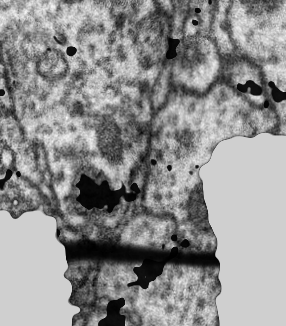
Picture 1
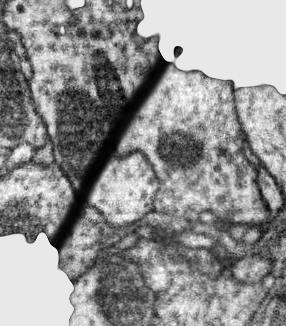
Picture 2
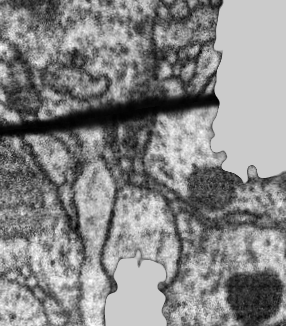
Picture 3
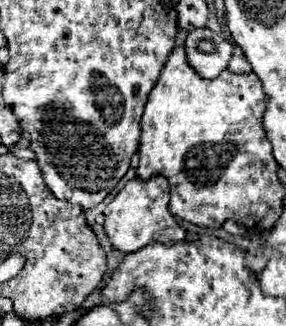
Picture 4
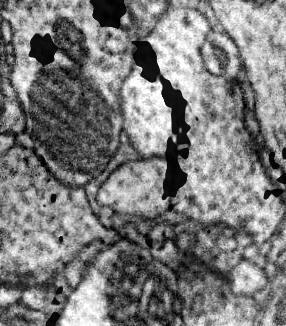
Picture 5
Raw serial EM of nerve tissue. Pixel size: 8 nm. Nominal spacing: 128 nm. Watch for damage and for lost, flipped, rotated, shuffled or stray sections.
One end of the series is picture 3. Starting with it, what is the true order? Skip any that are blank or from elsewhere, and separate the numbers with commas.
3, 1, 4, 2, 5

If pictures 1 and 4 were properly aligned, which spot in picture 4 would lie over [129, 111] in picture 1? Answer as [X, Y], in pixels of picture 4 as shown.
[135, 95]

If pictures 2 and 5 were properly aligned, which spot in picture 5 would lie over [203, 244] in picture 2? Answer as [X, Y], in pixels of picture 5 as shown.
[216, 251]

